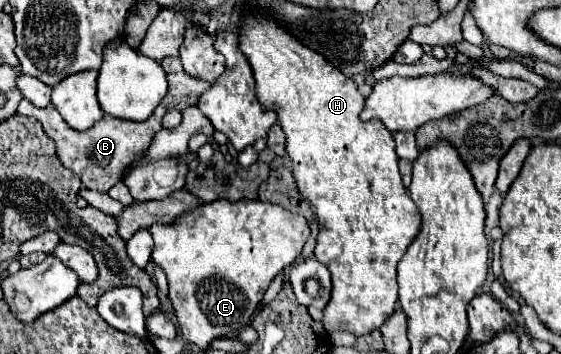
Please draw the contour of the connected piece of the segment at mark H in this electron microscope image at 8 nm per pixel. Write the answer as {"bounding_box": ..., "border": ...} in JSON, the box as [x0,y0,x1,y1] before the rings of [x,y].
{"bounding_box":[239,17,421,335],"border":[[[245,17],[239,31],[239,49],[253,67],[259,101],[269,109],[275,103],[279,125],[287,133],[287,153],[293,159],[297,187],[319,217],[315,259],[325,263],[333,275],[333,291],[325,307],[323,327],[327,333],[349,331],[353,335],[367,335],[379,329],[395,311],[397,263],[421,229],[419,209],[411,201],[397,169],[399,159],[395,155],[393,135],[379,119],[367,123],[359,119],[365,99],[353,79],[345,77],[337,67],[331,67],[323,55],[309,51],[309,47],[301,45],[271,19]]]}

